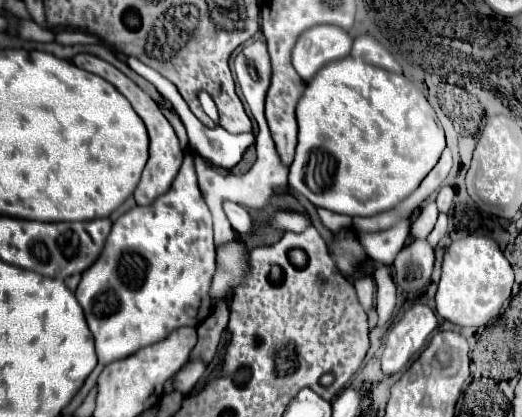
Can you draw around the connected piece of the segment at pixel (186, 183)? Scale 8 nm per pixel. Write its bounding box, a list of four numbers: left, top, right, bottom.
[76,152,216,366]

